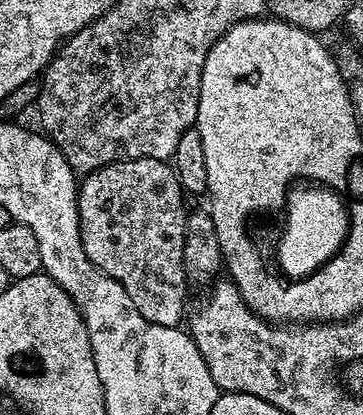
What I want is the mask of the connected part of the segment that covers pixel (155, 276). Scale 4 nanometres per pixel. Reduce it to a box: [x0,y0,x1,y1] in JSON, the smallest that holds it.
[78,157,189,327]

